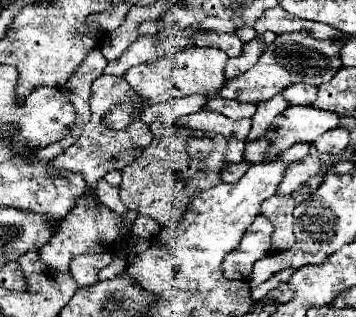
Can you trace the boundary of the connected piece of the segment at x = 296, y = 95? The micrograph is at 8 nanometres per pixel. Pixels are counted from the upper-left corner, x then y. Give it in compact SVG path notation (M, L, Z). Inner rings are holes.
M292 85L282 91L291 105L313 105L316 87L312 85Z

